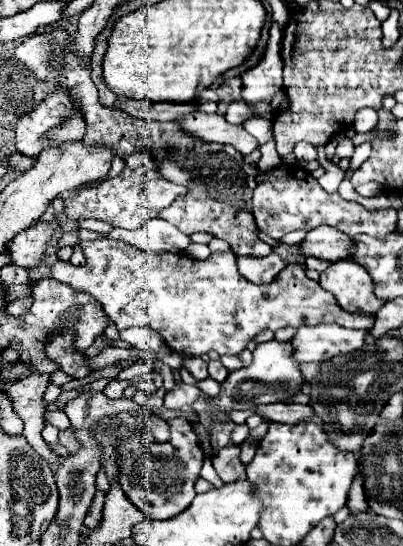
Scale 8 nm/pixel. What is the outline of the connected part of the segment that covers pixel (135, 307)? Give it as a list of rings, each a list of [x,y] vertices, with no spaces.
[[[106,237],[98,241],[82,241],[82,249],[86,255],[84,267],[56,261],[52,265],[52,277],[94,295],[120,331],[130,327],[150,327],[162,335],[170,349],[188,357],[204,355],[210,349],[218,351],[220,355],[238,355],[246,343],[254,339],[254,335],[266,329],[276,333],[288,325],[302,327],[308,323],[340,323],[346,329],[372,331],[376,321],[376,315],[364,315],[364,311],[344,311],[336,299],[320,287],[318,281],[306,277],[306,269],[300,263],[288,263],[284,271],[280,271],[280,275],[268,285],[254,285],[238,273],[236,257],[232,253],[212,253],[206,261],[196,261],[184,253],[144,253],[128,243]]]

